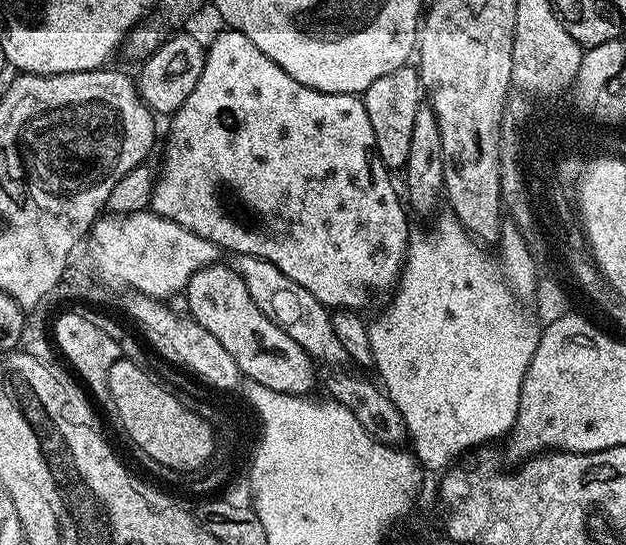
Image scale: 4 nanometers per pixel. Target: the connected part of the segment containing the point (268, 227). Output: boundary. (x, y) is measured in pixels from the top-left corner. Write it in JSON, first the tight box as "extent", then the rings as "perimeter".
{"extent":[150,29,407,311],"perimeter":[[[235,29],[222,31],[215,37],[212,45],[206,46],[207,58],[201,71],[201,79],[197,79],[197,87],[193,87],[193,95],[185,99],[185,103],[170,118],[171,130],[167,133],[167,146],[163,149],[163,173],[155,179],[155,190],[151,192],[150,212],[159,217],[169,219],[205,239],[209,239],[220,250],[231,252],[231,255],[256,257],[273,263],[293,283],[301,283],[313,299],[327,306],[331,311],[364,311],[371,305],[375,293],[390,294],[398,286],[399,275],[403,272],[403,260],[407,257],[407,213],[404,198],[395,190],[391,182],[392,174],[383,160],[379,158],[377,143],[373,139],[373,127],[369,124],[369,115],[363,106],[362,96],[353,93],[322,93],[316,89],[305,87],[293,79],[253,39],[245,39]]]}

